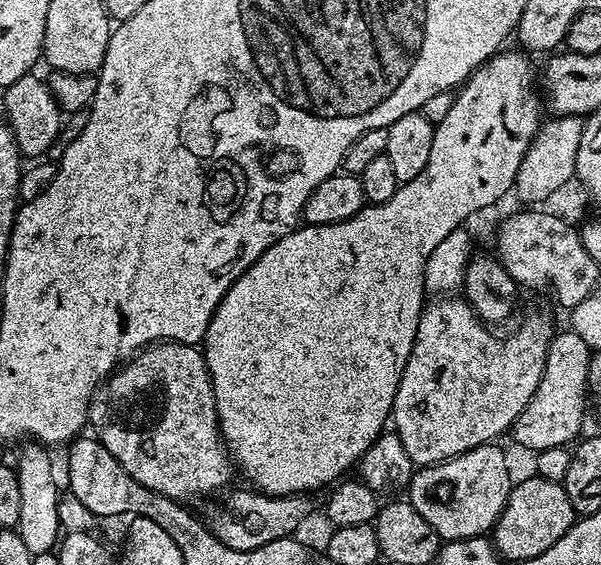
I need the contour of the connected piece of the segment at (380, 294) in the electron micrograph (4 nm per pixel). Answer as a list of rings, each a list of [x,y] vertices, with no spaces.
[[[502,50],[477,68],[454,94],[454,103],[447,112],[447,117],[434,126],[434,143],[431,145],[430,157],[423,171],[414,180],[400,184],[391,197],[391,201],[370,203],[361,208],[355,217],[347,221],[339,221],[335,225],[298,226],[296,231],[287,233],[271,249],[259,257],[227,289],[223,301],[215,309],[211,321],[207,325],[207,333],[203,340],[205,364],[209,366],[209,376],[213,382],[217,420],[221,426],[221,438],[225,440],[225,450],[235,464],[236,470],[245,474],[250,488],[263,495],[300,495],[314,493],[320,487],[328,488],[336,484],[346,473],[360,464],[361,459],[373,447],[373,443],[386,430],[393,413],[395,393],[399,389],[399,381],[403,377],[403,369],[411,357],[411,349],[415,345],[415,333],[421,320],[421,313],[427,303],[425,289],[425,259],[431,257],[435,245],[443,241],[452,231],[462,226],[464,219],[493,207],[505,194],[514,190],[519,173],[519,165],[523,165],[523,157],[537,136],[543,122],[543,103],[535,86],[535,71],[529,64],[530,56],[520,50]]]

